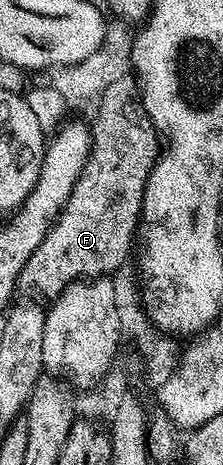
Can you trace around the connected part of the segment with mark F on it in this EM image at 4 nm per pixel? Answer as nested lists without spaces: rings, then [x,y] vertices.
[[[131,75],[121,78],[105,89],[94,111],[96,117],[91,127],[91,155],[87,159],[83,176],[77,181],[66,207],[45,237],[45,241],[41,241],[33,257],[29,257],[19,278],[20,292],[43,294],[47,301],[58,299],[72,283],[78,283],[84,277],[110,276],[110,271],[117,270],[130,255],[132,258],[133,240],[141,227],[143,190],[155,160],[161,154],[161,136],[151,124],[151,118],[139,97],[139,84]]]

